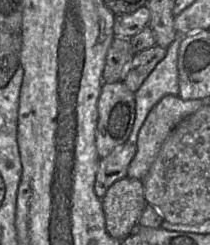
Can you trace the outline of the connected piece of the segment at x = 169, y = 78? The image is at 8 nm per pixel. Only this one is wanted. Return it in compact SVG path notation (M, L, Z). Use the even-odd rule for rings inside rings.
M179 35L166 48L165 57L156 64L135 94L135 119L127 142L136 144L139 130L151 108L165 95L178 95L178 50L185 35Z

